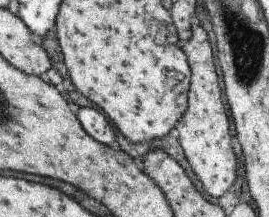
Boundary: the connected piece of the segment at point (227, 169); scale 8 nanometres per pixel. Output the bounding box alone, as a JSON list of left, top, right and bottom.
[174,27,237,197]

